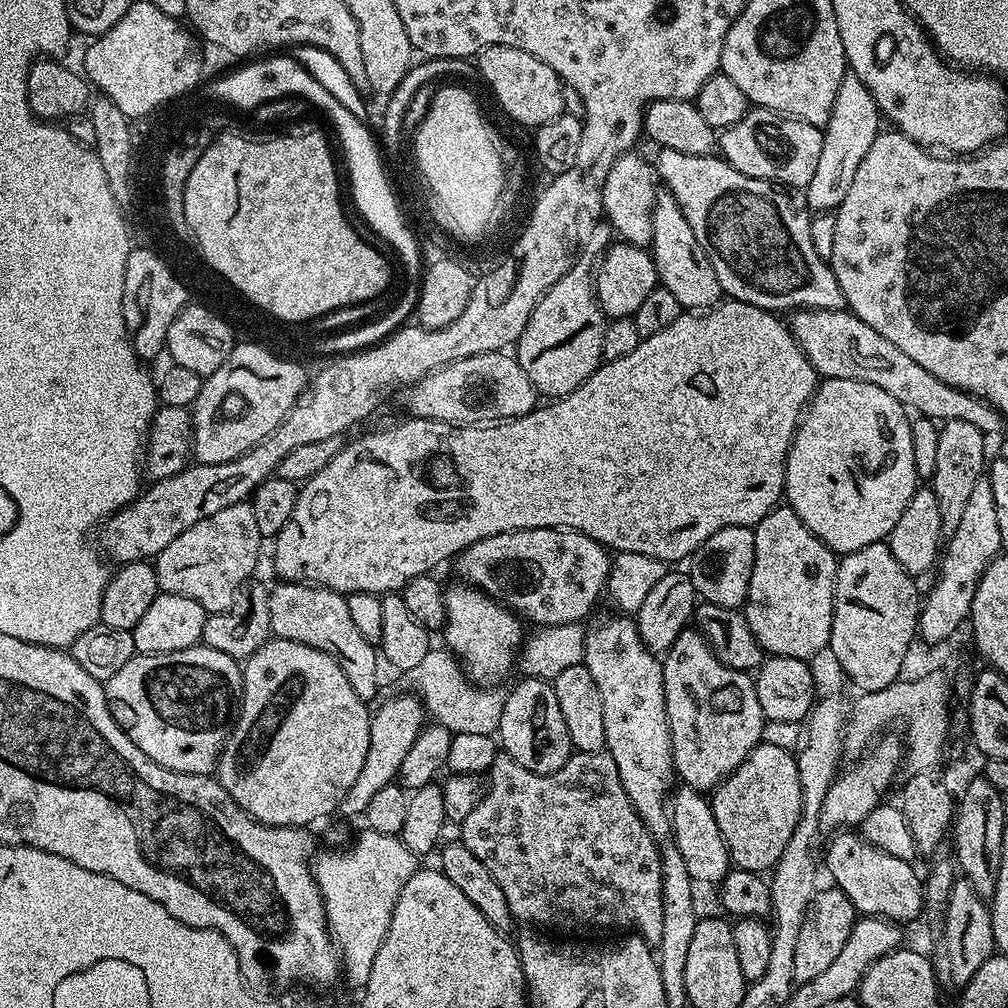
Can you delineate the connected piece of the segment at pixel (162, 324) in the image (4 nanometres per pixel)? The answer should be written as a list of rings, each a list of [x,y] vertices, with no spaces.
[[[136,247],[129,251],[126,258],[122,310],[132,337],[132,345],[141,361],[149,362],[159,352],[165,351],[170,322],[174,322],[176,315],[184,309],[182,302],[186,288],[173,272],[171,263],[167,259],[164,261],[158,253],[151,252],[148,248]]]

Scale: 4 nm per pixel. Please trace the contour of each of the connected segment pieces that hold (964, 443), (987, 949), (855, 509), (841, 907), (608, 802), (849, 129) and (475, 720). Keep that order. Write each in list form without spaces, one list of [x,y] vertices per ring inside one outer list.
[[[946,420],[939,425],[939,429],[938,455],[936,455],[930,487],[934,498],[938,498],[938,511],[942,518],[944,536],[949,538],[952,537],[958,522],[962,519],[962,513],[974,490],[974,482],[978,482],[985,475],[984,443],[986,443],[986,437],[978,430],[978,426],[970,426],[970,422]]]
[[[958,878],[954,882],[950,892],[942,939],[942,956],[948,961],[948,980],[957,986],[968,984],[970,978],[978,974],[978,966],[982,966],[982,962],[986,962],[997,951],[989,901],[982,899],[978,890],[974,890],[974,886],[970,886],[970,882],[963,878]]]
[[[846,378],[819,381],[788,448],[784,496],[787,507],[792,508],[802,522],[806,522],[808,529],[830,551],[847,554],[862,550],[862,546],[887,541],[898,518],[902,518],[902,510],[906,510],[918,487],[911,425],[912,420],[904,405],[890,398],[886,390],[870,386],[870,382],[854,382]]]
[[[835,886],[821,887],[812,893],[808,909],[804,911],[802,928],[798,930],[798,946],[794,946],[794,974],[796,984],[805,984],[818,978],[838,958],[842,946],[846,946],[846,938],[850,938],[850,930],[856,925],[858,913],[844,891]]]
[[[607,750],[603,752],[577,752],[573,751],[572,755],[568,757],[566,763],[558,769],[557,772],[550,774],[538,774],[526,770],[526,766],[518,766],[518,762],[514,762],[514,758],[510,758],[507,754],[497,755],[496,760],[493,762],[490,769],[491,778],[487,781],[487,792],[480,802],[474,806],[474,810],[470,811],[468,817],[462,821],[462,828],[464,828],[464,836],[462,842],[474,854],[474,858],[478,858],[478,862],[482,862],[482,866],[486,866],[486,870],[490,870],[490,874],[494,874],[494,878],[498,882],[498,886],[502,886],[502,894],[506,894],[506,902],[510,906],[513,917],[517,921],[525,920],[525,925],[535,926],[540,930],[548,930],[544,928],[553,928],[553,933],[556,934],[576,934],[579,928],[628,928],[624,930],[631,930],[635,935],[640,936],[645,940],[649,946],[659,945],[662,938],[662,866],[660,865],[660,845],[656,843],[656,839],[646,830],[646,826],[642,822],[642,818],[634,810],[634,806],[630,802],[630,798],[626,794],[626,790],[622,786],[622,778],[618,774],[618,766],[614,766],[614,758]]]
[[[845,74],[842,86],[838,86],[838,98],[834,98],[834,110],[822,131],[822,155],[818,157],[818,167],[814,169],[814,178],[810,178],[807,188],[803,189],[802,196],[807,207],[816,214],[828,214],[840,207],[842,198],[850,191],[854,183],[854,174],[874,138],[882,130],[882,117],[870,90],[857,76]]]
[[[447,647],[431,648],[426,658],[422,658],[422,662],[418,662],[418,666],[414,666],[414,670],[406,674],[406,680],[412,687],[409,689],[423,700],[427,715],[454,734],[491,736],[499,733],[505,693],[488,692],[492,690],[473,683],[466,675],[460,661],[448,651]]]

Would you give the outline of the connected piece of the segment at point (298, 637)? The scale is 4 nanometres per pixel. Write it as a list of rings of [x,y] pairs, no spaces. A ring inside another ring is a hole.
[[[280,582],[277,585],[277,588],[273,587],[268,594],[271,635],[281,640],[302,642],[306,646],[314,646],[314,650],[322,650],[326,654],[330,654],[330,658],[334,658],[334,662],[338,662],[338,666],[342,666],[342,674],[346,674],[350,686],[354,686],[354,694],[358,694],[358,698],[362,698],[365,702],[372,702],[376,691],[380,688],[381,661],[378,659],[378,652],[374,645],[366,642],[366,638],[362,638],[362,633],[354,627],[347,599],[339,592],[311,584]]]

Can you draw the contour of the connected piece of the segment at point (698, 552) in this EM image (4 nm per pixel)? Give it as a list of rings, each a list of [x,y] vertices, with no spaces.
[[[726,526],[718,530],[718,534],[710,534],[710,538],[706,538],[706,542],[692,553],[686,571],[703,603],[739,609],[748,599],[750,574],[754,574],[753,529]]]

